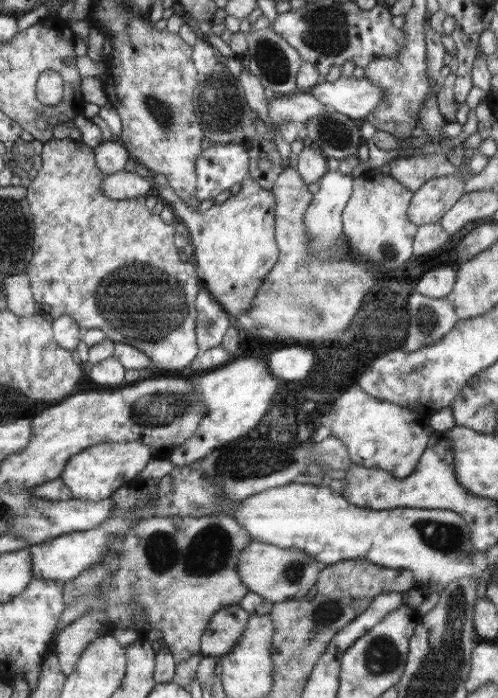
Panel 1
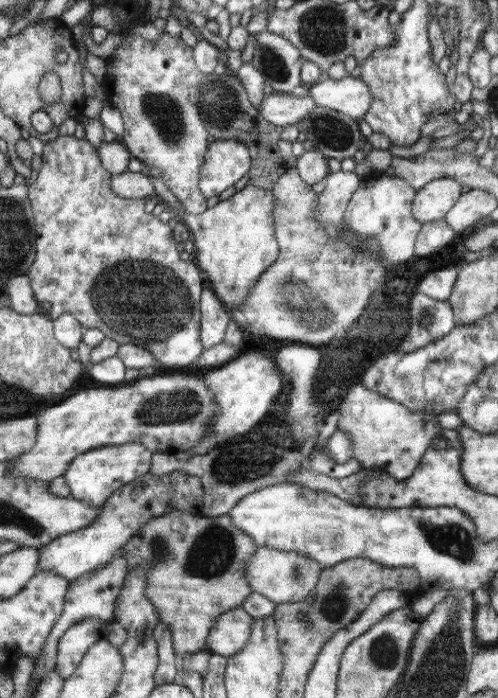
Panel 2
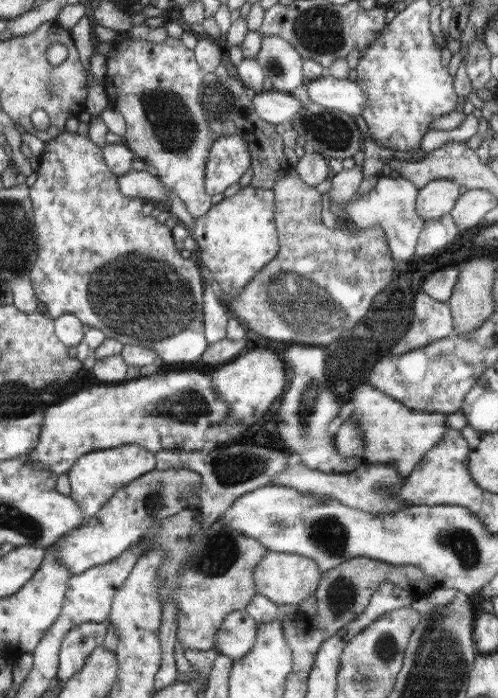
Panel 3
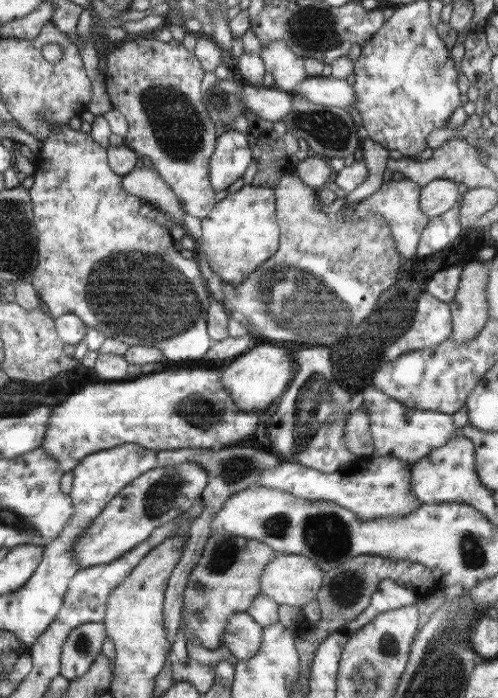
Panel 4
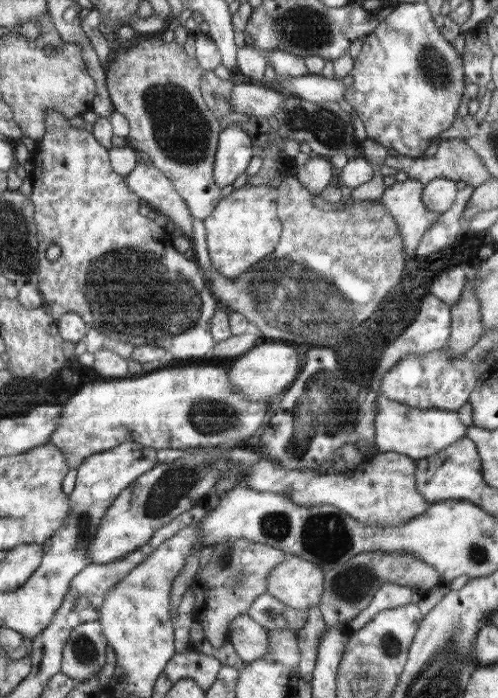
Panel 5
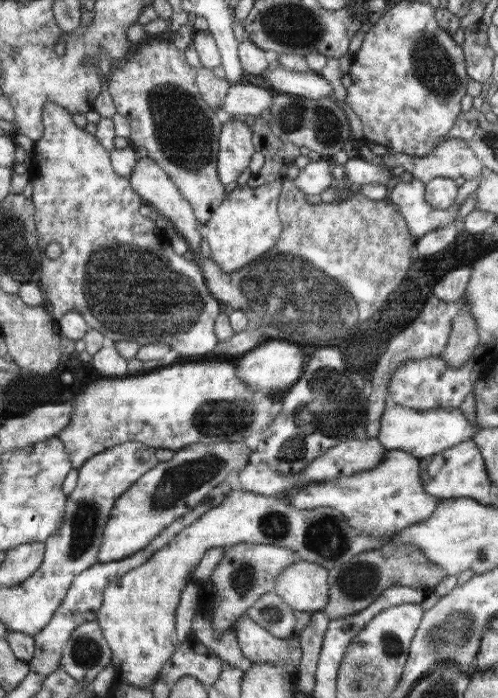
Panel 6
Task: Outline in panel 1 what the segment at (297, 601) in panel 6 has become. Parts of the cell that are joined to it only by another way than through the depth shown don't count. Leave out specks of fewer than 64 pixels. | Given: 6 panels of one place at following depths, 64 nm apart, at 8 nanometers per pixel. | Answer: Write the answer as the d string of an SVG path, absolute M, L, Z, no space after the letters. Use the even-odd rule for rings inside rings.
M253 542L239 554L237 562L237 576L241 576L243 584L257 592L257 596L263 596L265 600L275 602L287 602L287 600L303 600L307 590L317 584L321 570L327 564L321 564L319 560L313 560L313 556L299 552L297 548L275 548L271 544Z

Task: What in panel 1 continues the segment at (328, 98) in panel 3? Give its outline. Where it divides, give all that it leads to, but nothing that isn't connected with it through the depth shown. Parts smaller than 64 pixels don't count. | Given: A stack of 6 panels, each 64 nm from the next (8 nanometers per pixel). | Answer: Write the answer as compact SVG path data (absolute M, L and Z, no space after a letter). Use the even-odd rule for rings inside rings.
M341 76L335 82L321 82L307 90L325 106L363 122L367 114L383 100L383 90L365 78Z

